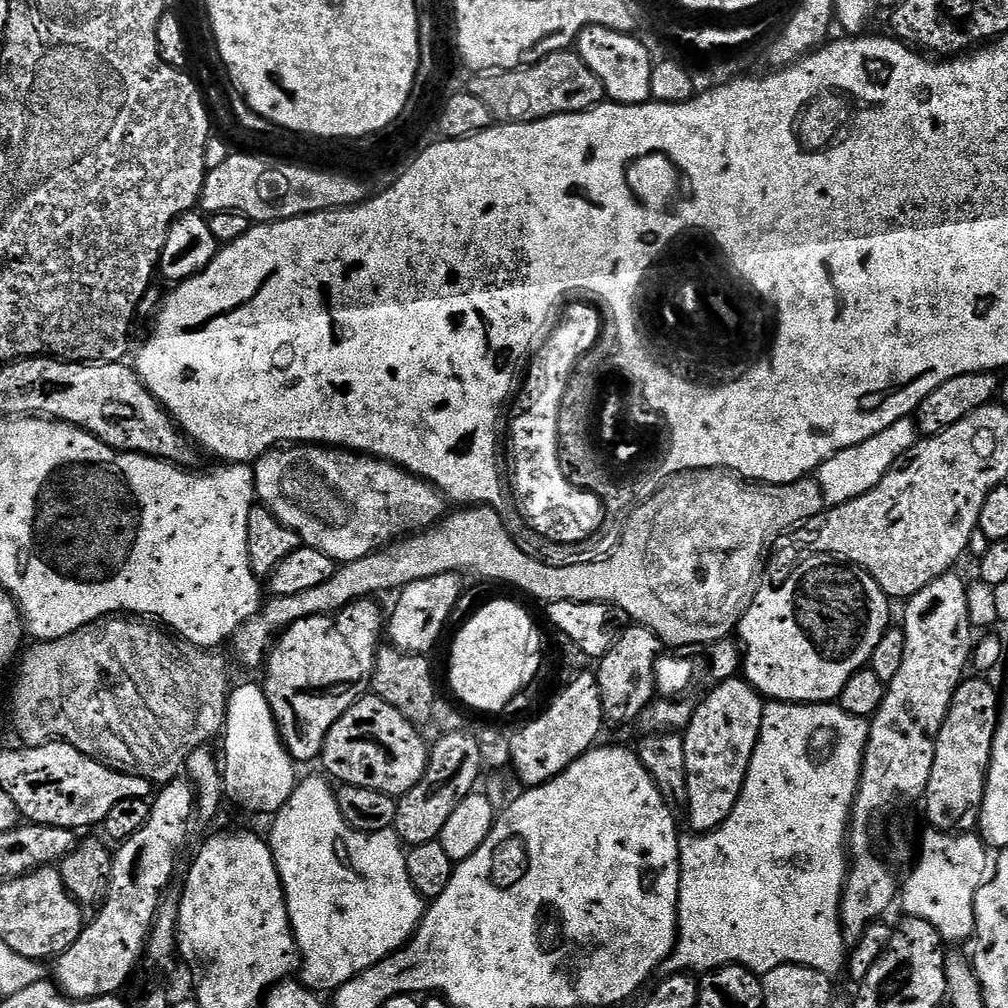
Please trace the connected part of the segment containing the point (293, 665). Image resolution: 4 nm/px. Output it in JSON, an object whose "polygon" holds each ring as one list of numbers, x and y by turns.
{"polygon":[[372,598,356,600,331,616,311,616,299,620,284,629,275,641,266,660,268,673,262,679,262,687,276,719,280,741,287,746,293,760,303,762,312,760,315,756,317,759,323,753,324,740,334,722,338,722,338,718,342,718,342,714,346,714,346,710,355,706,357,700,369,691,376,653,382,644,380,636,382,640,382,633,386,628,385,613,380,613,376,602]]}

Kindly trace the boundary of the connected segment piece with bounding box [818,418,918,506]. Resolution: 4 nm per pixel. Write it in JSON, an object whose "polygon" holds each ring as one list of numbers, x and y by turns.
{"polygon":[[905,418,894,422,894,426,886,426,882,434,874,434,874,438,858,446,850,446,846,450,835,452,818,469,818,479,825,505,845,504,866,494,874,486,878,486,878,482,882,482,882,478,888,471,916,445,917,439,918,429,915,419]]}

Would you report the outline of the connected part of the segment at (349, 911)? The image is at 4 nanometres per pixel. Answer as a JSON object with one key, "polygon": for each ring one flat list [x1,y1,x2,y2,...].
{"polygon":[[308,776,305,780,303,777,297,783,286,806,275,813,270,843,302,961,299,979,313,992,328,994,404,947,424,917,426,901,410,882,400,835,395,830,355,832,342,818,342,810,338,810,333,785,320,776]]}

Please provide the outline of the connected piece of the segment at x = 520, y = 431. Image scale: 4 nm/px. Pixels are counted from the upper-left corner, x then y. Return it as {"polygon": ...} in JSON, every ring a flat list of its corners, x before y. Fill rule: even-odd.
{"polygon":[[531,414,520,416,512,424,512,476,516,479,516,490,520,494,520,508,528,519,528,524,540,536,553,540,556,544,580,544,587,536,592,536,604,520,605,505,592,492,574,486,562,474,560,465,560,443,558,442,558,422,552,414]]}

